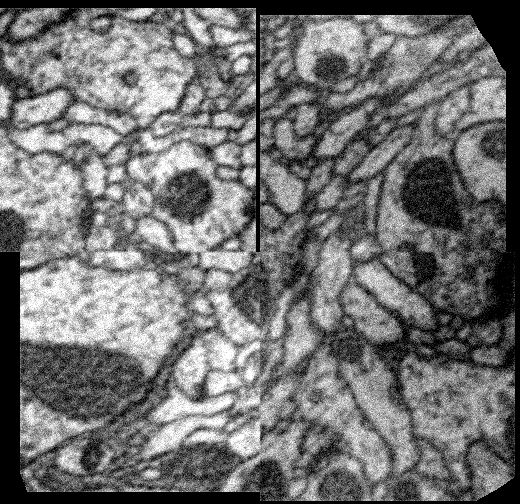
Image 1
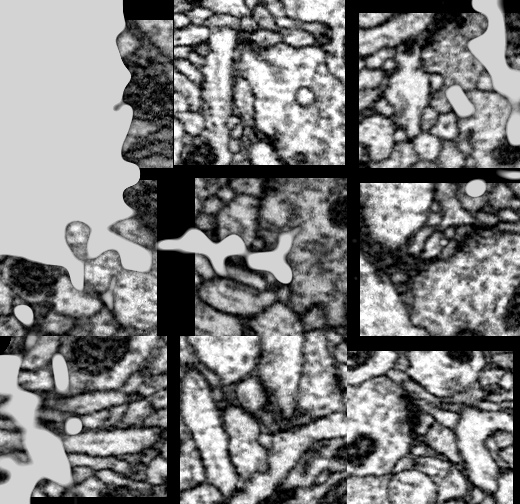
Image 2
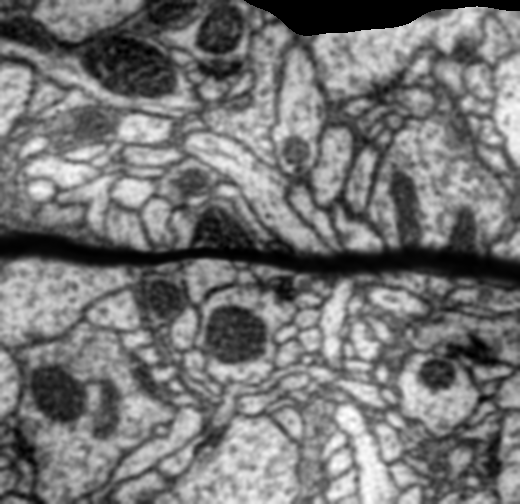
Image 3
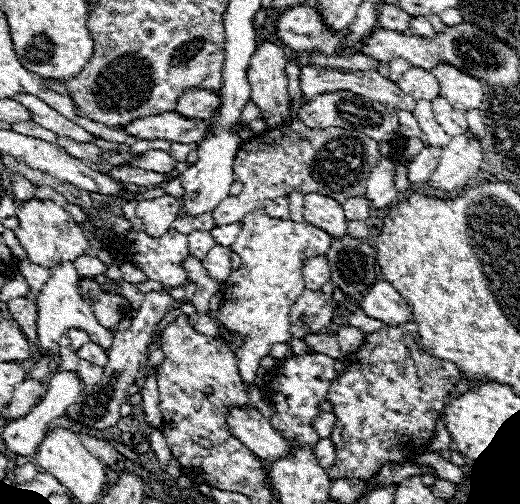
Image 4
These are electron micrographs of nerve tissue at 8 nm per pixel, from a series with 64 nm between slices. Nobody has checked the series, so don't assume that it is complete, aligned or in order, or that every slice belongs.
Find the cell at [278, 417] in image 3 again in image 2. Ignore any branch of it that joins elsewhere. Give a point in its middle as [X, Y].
[263, 39]

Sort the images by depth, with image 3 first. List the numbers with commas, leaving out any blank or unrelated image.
3, 1, 2, 4

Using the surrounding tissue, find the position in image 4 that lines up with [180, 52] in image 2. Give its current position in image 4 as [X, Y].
[109, 306]

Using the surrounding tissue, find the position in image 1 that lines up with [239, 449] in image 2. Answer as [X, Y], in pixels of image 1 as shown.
[364, 301]

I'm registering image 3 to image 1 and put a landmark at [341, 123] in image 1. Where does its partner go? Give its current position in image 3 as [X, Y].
[418, 315]

